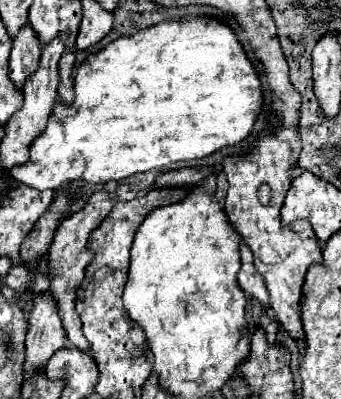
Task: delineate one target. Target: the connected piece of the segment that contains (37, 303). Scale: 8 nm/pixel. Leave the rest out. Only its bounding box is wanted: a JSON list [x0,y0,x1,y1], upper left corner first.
[24,291,66,381]

